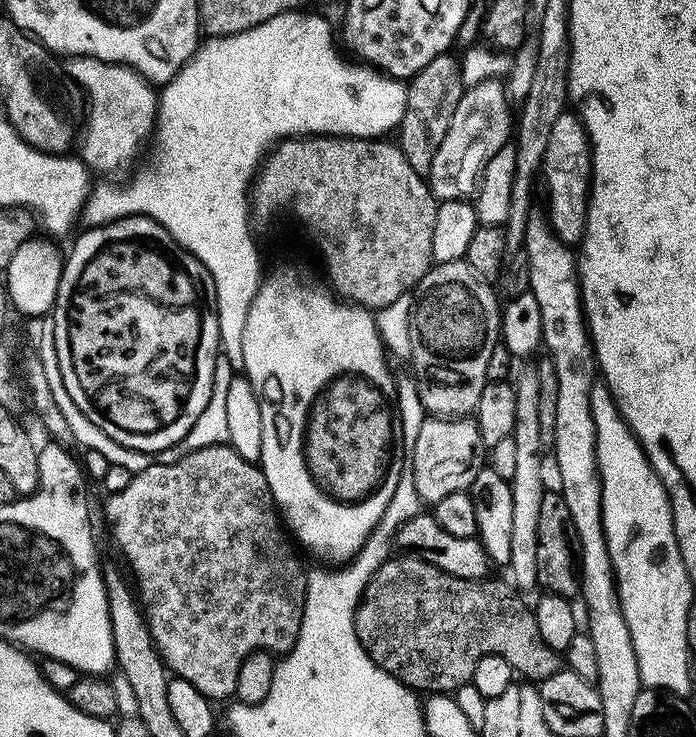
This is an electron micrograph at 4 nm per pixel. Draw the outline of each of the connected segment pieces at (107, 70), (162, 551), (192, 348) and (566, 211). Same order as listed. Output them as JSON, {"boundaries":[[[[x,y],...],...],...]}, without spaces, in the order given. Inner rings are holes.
{"boundaries":[[[[73,56],[67,63],[67,79],[76,81],[86,97],[86,119],[78,140],[79,159],[93,173],[126,171],[135,162],[140,147],[147,140],[149,143],[153,135],[157,89],[125,64],[108,64],[105,60],[96,60],[92,56]]],[[[228,443],[215,444],[206,446],[202,450],[185,452],[169,464],[152,463],[146,470],[133,475],[130,486],[126,486],[126,490],[113,492],[107,499],[108,501],[104,500],[102,504],[107,531],[112,531],[112,540],[120,547],[120,552],[124,555],[129,570],[132,571],[131,579],[134,581],[134,588],[138,593],[138,600],[142,605],[143,616],[148,622],[152,640],[164,660],[165,668],[173,677],[190,682],[190,686],[194,686],[198,694],[202,694],[210,701],[219,702],[235,693],[238,670],[242,670],[242,662],[246,662],[248,656],[256,652],[287,654],[294,646],[294,642],[298,642],[298,630],[302,630],[308,572],[300,561],[299,554],[296,553],[297,545],[273,501],[272,491],[264,477],[263,468],[251,460],[242,458],[242,454],[234,451]]],[[[127,216],[109,224],[97,223],[84,231],[88,232],[82,233],[73,242],[72,249],[66,252],[55,307],[50,312],[58,366],[64,370],[62,382],[66,382],[66,390],[74,406],[78,406],[78,410],[82,410],[82,414],[86,414],[86,418],[90,418],[90,422],[94,422],[94,426],[102,430],[102,434],[114,438],[114,442],[130,450],[163,454],[167,448],[176,448],[182,438],[190,434],[190,426],[198,422],[198,414],[202,414],[202,410],[206,410],[206,402],[210,402],[216,358],[221,351],[215,280],[206,266],[198,258],[194,258],[194,254],[181,248],[174,237],[149,216]]],[[[565,110],[550,129],[542,165],[542,180],[543,176],[544,196],[548,199],[548,227],[563,244],[579,245],[584,239],[588,217],[588,189],[592,187],[592,150],[583,119],[575,111]]]]}

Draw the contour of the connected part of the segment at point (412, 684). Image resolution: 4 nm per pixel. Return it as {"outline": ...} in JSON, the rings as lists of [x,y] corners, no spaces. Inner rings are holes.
{"outline":[[[402,554],[392,556],[372,575],[368,580],[367,586],[360,597],[359,606],[355,612],[355,633],[358,634],[358,640],[362,642],[363,648],[375,664],[386,670],[388,674],[396,680],[401,681],[412,691],[422,692],[426,694],[452,694],[464,684],[471,683],[474,669],[478,666],[478,662],[486,656],[502,657],[509,662],[514,672],[524,675],[523,679],[528,682],[539,682],[550,678],[550,674],[560,671],[562,667],[561,657],[554,651],[550,650],[550,646],[546,646],[546,642],[542,642],[542,634],[538,634],[538,622],[536,621],[536,613],[531,607],[528,608],[520,601],[521,595],[517,589],[509,582],[502,580],[470,580],[464,578],[455,578],[454,575],[446,574],[445,571],[438,569],[436,566],[430,566],[425,560],[418,559],[410,554]]]}

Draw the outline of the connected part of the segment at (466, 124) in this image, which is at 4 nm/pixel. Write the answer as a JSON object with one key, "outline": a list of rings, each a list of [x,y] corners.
{"outline":[[[487,79],[465,87],[462,102],[458,102],[458,110],[454,110],[450,130],[446,130],[446,138],[442,138],[442,146],[438,146],[438,154],[434,154],[434,162],[426,177],[428,187],[432,189],[432,195],[436,197],[437,201],[468,200],[477,191],[486,162],[490,162],[490,158],[494,158],[498,150],[506,147],[513,135],[514,108],[511,106],[513,107],[510,103],[508,89],[499,79]]]}

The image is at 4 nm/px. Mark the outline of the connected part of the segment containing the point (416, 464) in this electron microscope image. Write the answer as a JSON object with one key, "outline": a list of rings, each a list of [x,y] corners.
{"outline":[[[425,418],[410,457],[413,482],[423,503],[434,506],[446,494],[468,490],[486,464],[486,449],[472,418]]]}

